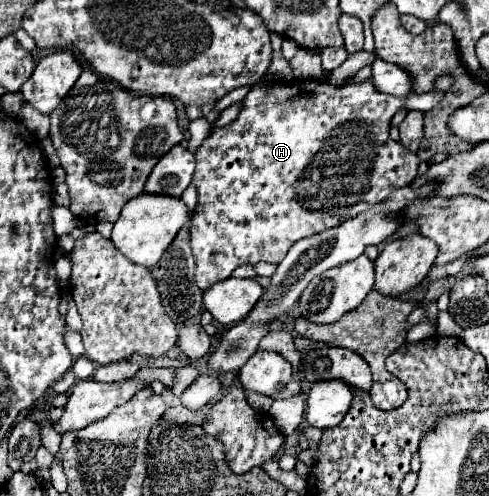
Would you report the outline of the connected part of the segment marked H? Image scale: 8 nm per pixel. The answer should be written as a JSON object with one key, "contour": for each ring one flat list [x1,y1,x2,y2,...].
{"contour":[[294,79,294,81,258,81,256,85,252,85,250,93,244,97,242,107,238,117,222,127,210,133,210,137,206,137,206,141,198,147,198,151,194,153,196,157,196,171,192,177,192,185,196,187,198,193,198,205,192,213,192,227,190,227,190,245,192,245,192,253,196,259,196,283,200,285,200,289,206,289,208,285,216,283,216,281,224,281,232,275,232,271,238,265,244,263,258,263,258,261,266,261,266,263,278,263,282,261,284,253,290,249,290,245,298,239,322,233,326,229,338,227,344,221,348,221,350,217,356,217,358,213,374,207,376,203,382,203,386,197,390,197,394,191,398,191,398,187,406,187,414,177,416,177,416,169,420,165,418,155,410,153,406,147,402,147,398,141,392,141,388,131,390,131,390,121,396,115,396,111,400,107,410,107,410,109,424,109,424,113,428,113,430,109,434,109,442,99,446,97,446,93,442,91,430,91,430,93,422,93,422,95,412,95,406,101,402,101,400,97,390,97,386,93,380,93,374,87,372,79,366,81,346,81,344,85,332,85,326,81,316,81,316,79]]}

